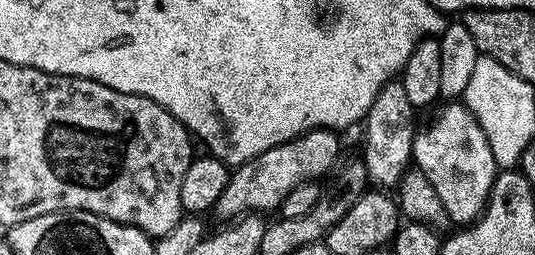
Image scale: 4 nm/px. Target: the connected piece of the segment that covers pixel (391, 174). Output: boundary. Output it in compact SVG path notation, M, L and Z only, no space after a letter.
M399 79L387 82L375 95L375 103L371 103L369 114L365 117L365 154L363 160L367 167L370 182L377 187L396 187L401 177L411 168L413 159L413 116L415 110L403 91L403 83Z

